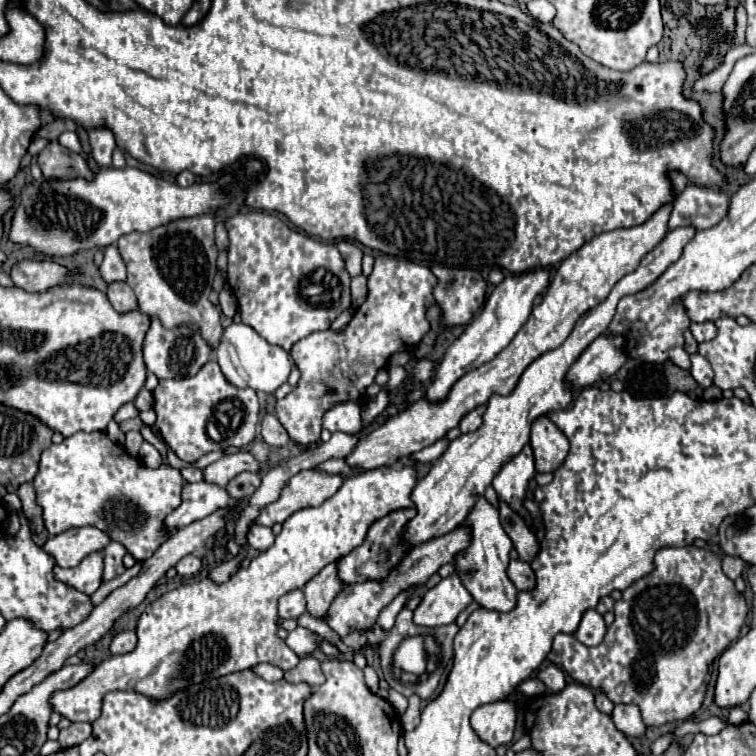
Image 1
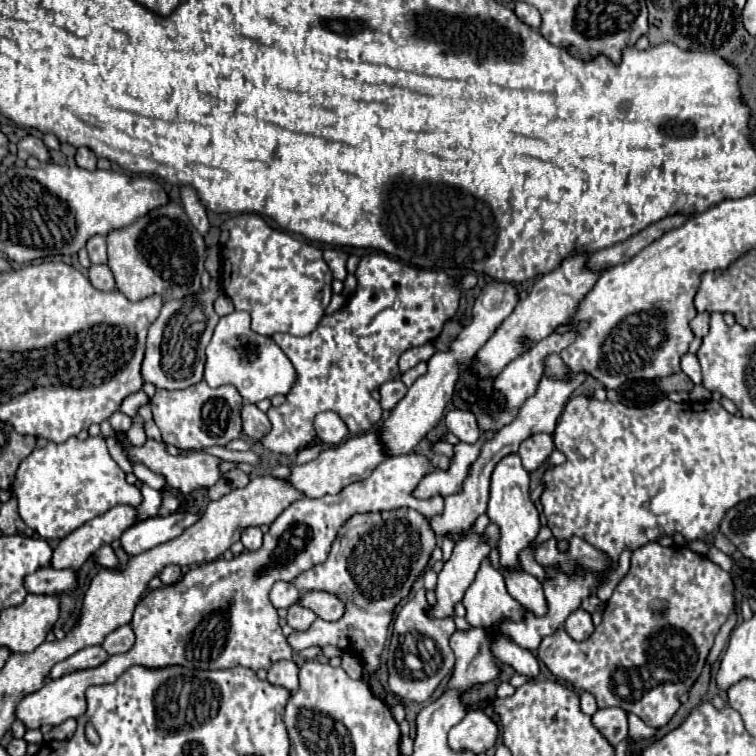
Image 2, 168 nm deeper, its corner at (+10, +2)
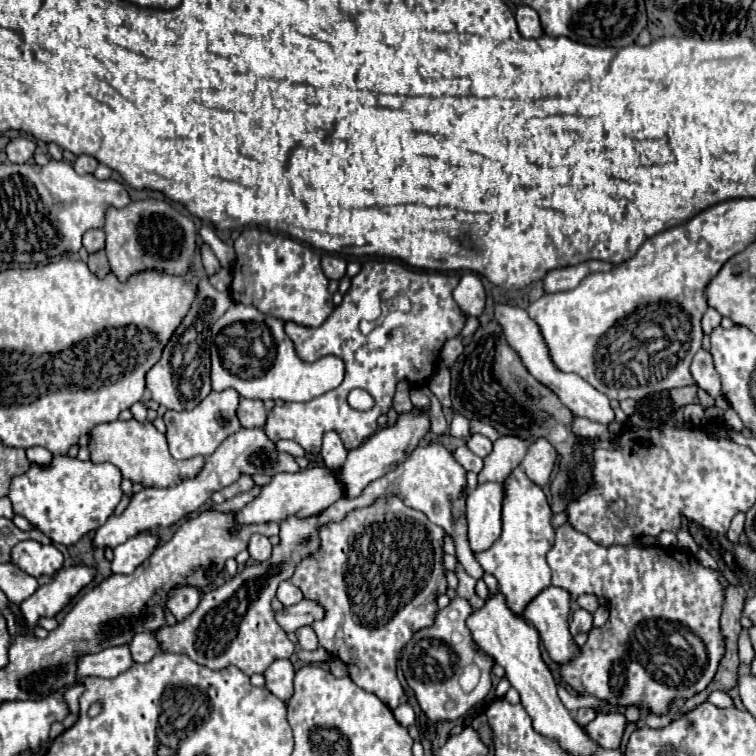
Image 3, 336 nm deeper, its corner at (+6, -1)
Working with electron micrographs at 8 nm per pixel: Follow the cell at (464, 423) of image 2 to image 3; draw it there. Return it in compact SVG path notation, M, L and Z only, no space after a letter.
M470 434L470 438L466 440L466 446L468 446L474 454L478 454L480 458L484 458L484 456L492 450L492 442L490 442L486 436L482 436L482 434Z

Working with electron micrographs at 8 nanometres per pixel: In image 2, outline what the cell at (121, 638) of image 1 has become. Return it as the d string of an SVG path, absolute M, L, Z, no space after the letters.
M122 625L118 629L114 629L102 643L104 651L108 655L118 655L118 653L126 653L132 649L136 637L134 637L134 631L130 625Z

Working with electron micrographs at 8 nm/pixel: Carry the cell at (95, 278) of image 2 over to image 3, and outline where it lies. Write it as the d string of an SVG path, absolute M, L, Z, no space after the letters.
M100 250L100 252L96 252L96 254L90 254L90 258L88 258L88 268L90 268L90 272L92 272L94 276L98 276L98 278L106 278L106 276L110 274L110 264L108 264L108 258L106 258L104 250Z

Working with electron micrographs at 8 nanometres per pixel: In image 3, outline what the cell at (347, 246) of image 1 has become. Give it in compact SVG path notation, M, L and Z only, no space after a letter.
M324 254L322 256L322 268L324 268L324 274L328 278L340 280L346 274L346 260L340 256L334 256L334 254Z

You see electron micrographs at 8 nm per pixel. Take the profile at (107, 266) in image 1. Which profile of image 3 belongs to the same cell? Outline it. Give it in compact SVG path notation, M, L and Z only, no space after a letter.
M88 230L88 232L84 234L84 248L86 248L90 254L102 250L104 244L106 244L106 240L104 240L104 230Z

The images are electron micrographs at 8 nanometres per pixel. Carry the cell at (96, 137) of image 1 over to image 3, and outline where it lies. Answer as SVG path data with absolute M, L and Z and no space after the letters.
M78 156L78 160L74 162L74 170L78 174L92 174L98 166L98 160L92 156Z

